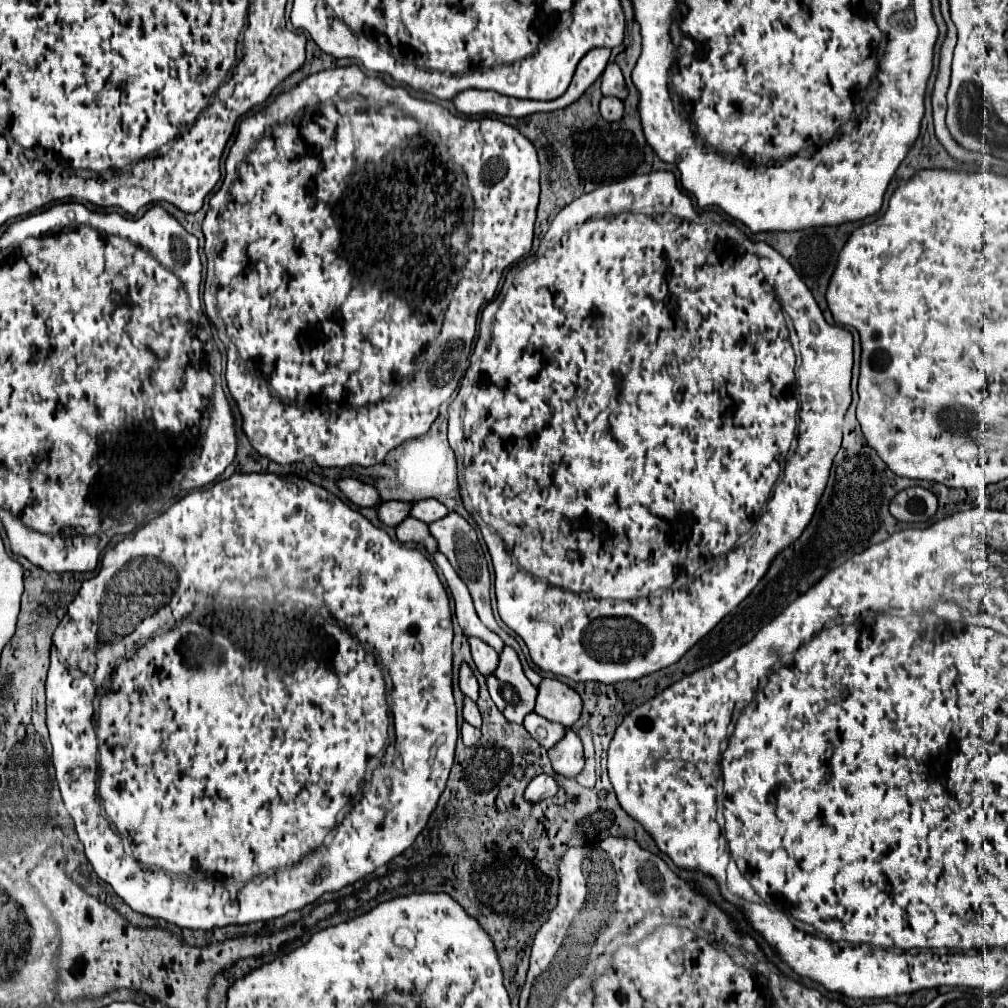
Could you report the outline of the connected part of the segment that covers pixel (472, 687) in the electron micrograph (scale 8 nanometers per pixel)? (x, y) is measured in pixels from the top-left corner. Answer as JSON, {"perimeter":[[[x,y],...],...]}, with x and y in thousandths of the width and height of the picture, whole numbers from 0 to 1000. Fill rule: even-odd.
{"perimeter":[[[459,657],[457,663],[455,663],[455,683],[457,683],[457,687],[459,687],[463,692],[473,694],[473,690],[475,690],[475,681],[473,681],[473,675],[471,675],[467,663],[465,663],[461,657]]]}

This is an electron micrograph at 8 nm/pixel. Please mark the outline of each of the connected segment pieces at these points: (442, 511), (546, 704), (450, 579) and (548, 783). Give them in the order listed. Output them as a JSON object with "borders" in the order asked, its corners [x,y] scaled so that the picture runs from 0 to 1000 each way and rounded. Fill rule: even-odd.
{"borders":[[[[416,496],[416,498],[410,498],[410,504],[406,506],[406,512],[422,518],[422,520],[428,520],[436,514],[439,514],[445,506],[436,498],[436,496]]],[[[539,673],[535,679],[531,706],[547,716],[566,722],[576,708],[576,690],[551,673]]],[[[436,548],[430,550],[430,556],[438,563],[441,575],[443,575],[443,581],[445,581],[447,591],[451,595],[451,611],[453,611],[453,617],[455,617],[459,629],[461,631],[473,631],[473,633],[481,635],[487,643],[491,643],[493,647],[497,647],[499,635],[491,627],[487,627],[485,623],[481,623],[477,619],[477,615],[475,615],[475,611],[473,611],[471,603],[469,603],[467,589],[465,589],[463,581],[459,579],[459,575],[453,571],[453,567],[447,563],[445,556],[439,550],[436,550]]],[[[535,768],[525,776],[525,780],[521,784],[521,792],[525,796],[535,796],[535,794],[541,794],[541,792],[549,792],[553,788],[553,784],[555,784],[555,778],[549,770]]]]}

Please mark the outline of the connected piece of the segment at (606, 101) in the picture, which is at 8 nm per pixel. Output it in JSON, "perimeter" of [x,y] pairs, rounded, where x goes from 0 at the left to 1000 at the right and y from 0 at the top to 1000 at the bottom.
{"perimeter":[[[602,95],[596,99],[596,115],[604,121],[610,121],[618,115],[618,101],[610,95]]]}

